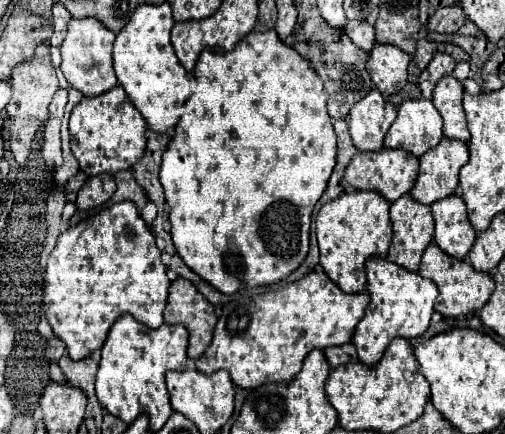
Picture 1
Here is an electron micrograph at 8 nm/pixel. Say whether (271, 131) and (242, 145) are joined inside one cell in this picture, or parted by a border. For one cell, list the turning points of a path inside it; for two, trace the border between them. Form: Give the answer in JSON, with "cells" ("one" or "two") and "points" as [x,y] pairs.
{"cells":"one","points":[[255,133]]}

